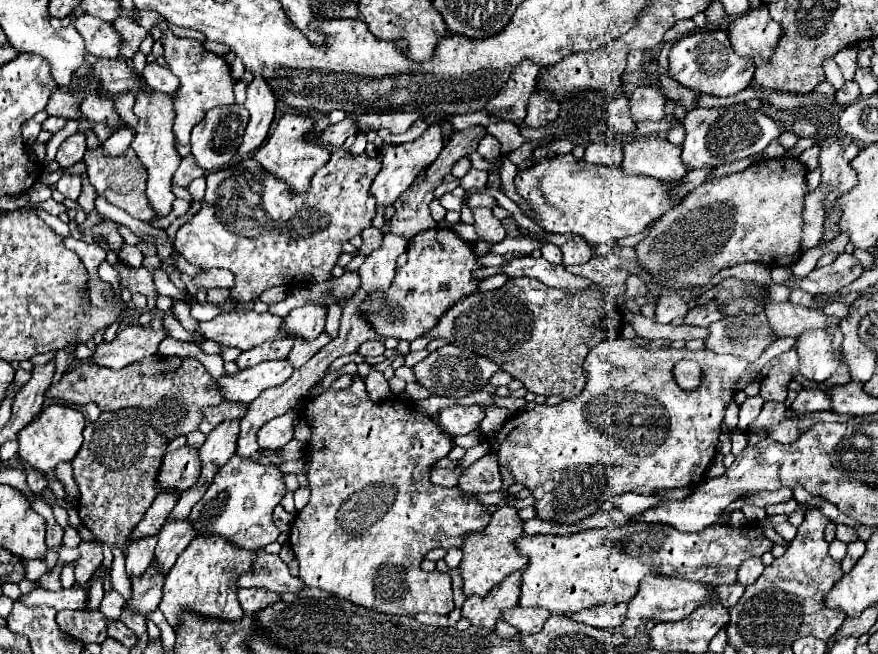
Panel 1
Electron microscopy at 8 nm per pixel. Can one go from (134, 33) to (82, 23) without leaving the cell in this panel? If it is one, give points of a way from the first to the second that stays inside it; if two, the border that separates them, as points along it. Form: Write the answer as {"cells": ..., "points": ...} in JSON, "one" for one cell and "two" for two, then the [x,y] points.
{"cells":"two","points":[[113,24],[113,27],[119,32],[119,35],[121,36],[121,57]]}

